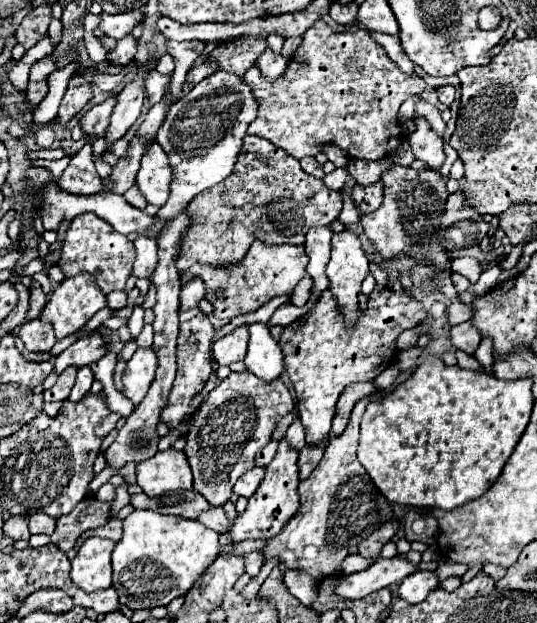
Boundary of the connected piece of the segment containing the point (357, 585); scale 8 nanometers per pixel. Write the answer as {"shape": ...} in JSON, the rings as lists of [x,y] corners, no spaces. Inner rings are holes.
{"shape":[[[379,558],[367,570],[343,576],[335,592],[343,598],[363,598],[381,588],[399,584],[403,578],[415,574],[417,570],[417,564],[411,564],[407,558]]]}

